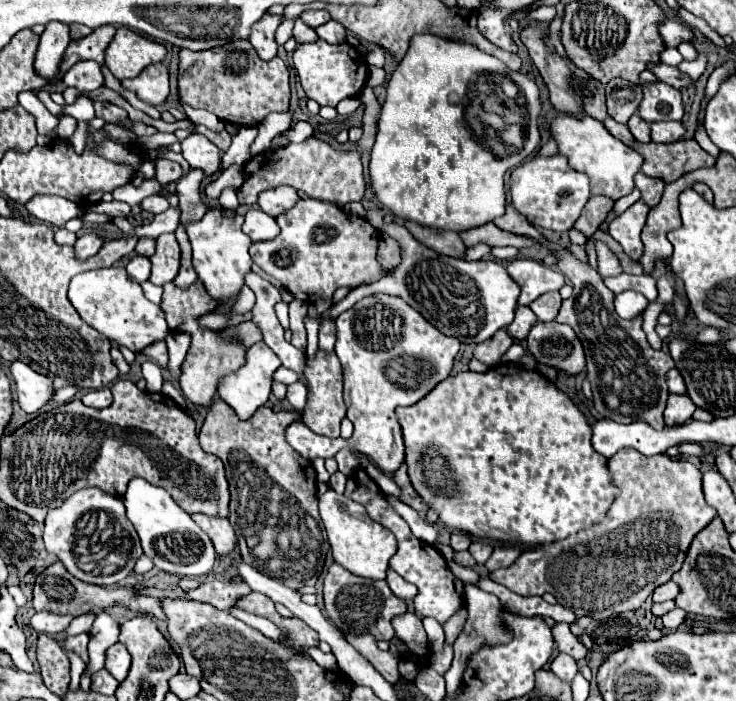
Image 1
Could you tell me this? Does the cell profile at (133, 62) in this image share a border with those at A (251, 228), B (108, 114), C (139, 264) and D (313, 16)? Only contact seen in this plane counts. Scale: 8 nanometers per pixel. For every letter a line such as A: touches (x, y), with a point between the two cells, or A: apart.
A: apart
B: apart
C: apart
D: apart

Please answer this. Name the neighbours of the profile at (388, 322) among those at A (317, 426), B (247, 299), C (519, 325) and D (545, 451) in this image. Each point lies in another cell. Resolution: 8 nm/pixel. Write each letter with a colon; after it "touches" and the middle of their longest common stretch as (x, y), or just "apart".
A: touches (343, 381)
B: apart
C: apart
D: touches (411, 405)

